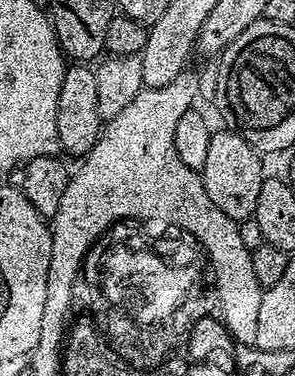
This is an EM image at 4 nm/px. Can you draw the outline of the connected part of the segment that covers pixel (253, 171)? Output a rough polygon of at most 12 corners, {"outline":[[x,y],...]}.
{"outline":[[211,132],[200,170],[208,199],[251,220],[264,180],[258,150]]}

